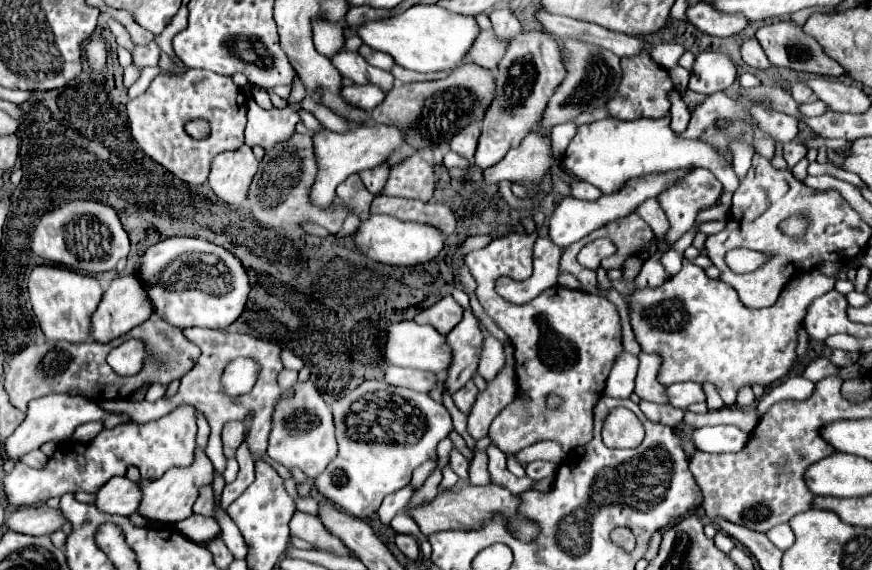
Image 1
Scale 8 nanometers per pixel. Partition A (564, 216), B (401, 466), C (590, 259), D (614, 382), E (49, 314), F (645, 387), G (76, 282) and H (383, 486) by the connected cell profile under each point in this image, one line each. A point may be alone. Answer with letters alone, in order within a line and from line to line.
A
B H
C
D
E G
F

